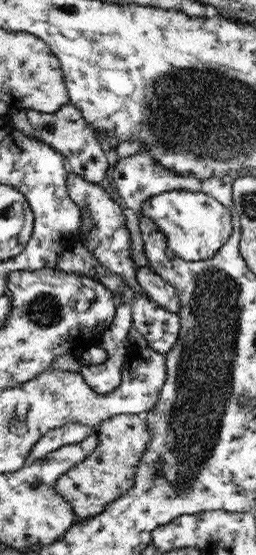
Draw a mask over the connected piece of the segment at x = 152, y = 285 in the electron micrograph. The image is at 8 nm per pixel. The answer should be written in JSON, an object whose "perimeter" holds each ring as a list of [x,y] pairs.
{"perimeter":[[[149,267],[140,268],[137,280],[140,281],[142,288],[146,290],[148,298],[153,303],[179,314],[182,305],[175,288],[165,282],[157,273],[154,273]]]}

